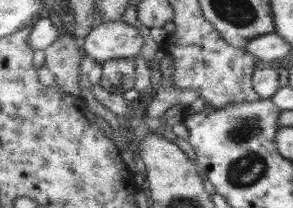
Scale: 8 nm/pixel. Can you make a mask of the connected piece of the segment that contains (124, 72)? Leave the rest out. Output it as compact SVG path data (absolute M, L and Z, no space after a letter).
M136 58L107 60L102 64L100 85L113 94L125 94L136 89Z

